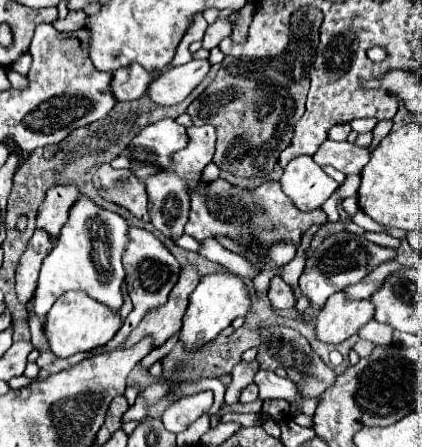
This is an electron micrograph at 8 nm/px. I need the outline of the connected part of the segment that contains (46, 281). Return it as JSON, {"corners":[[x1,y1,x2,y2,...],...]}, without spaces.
{"corners":[[80,197,76,205,70,209,70,219,64,225,60,237,54,243,54,249,44,259,38,285,32,299,32,311,36,317,44,317,48,309,54,305,54,301,68,291,82,291,90,299,118,311,124,303,122,295,122,281,124,281,124,269,122,269,122,251,128,243,126,237,128,225,126,221,106,209,96,207,90,199]]}

